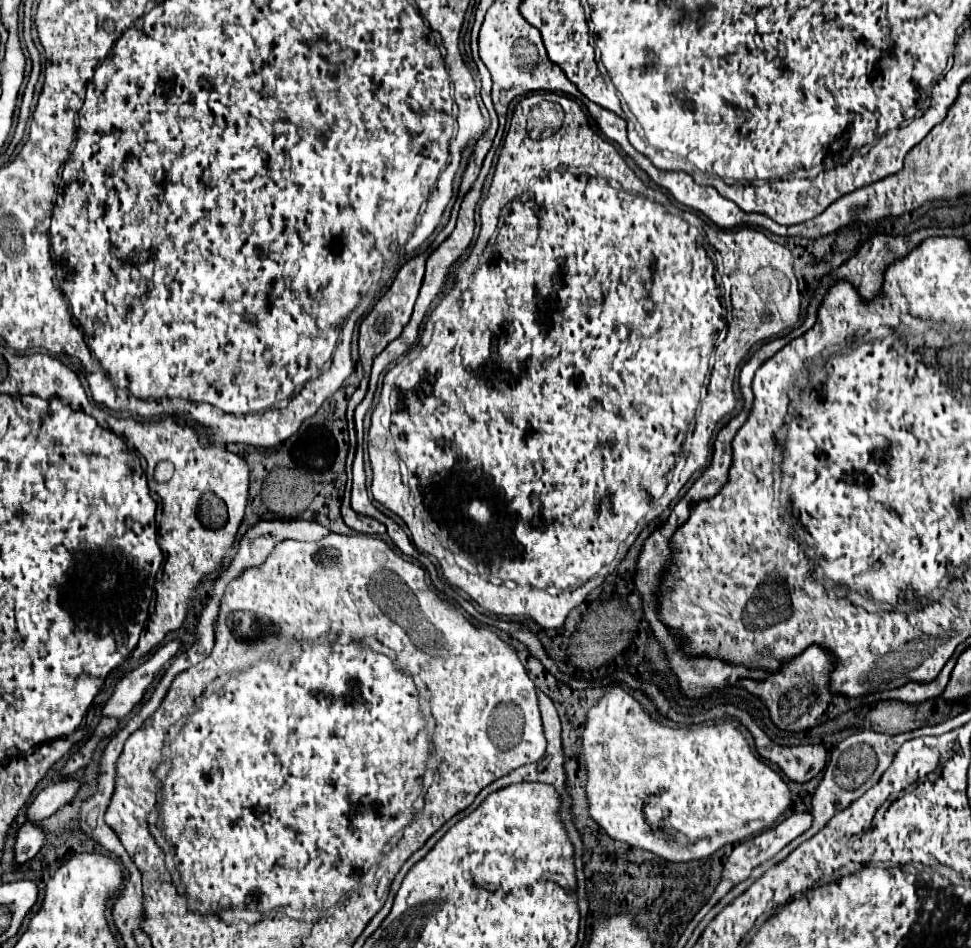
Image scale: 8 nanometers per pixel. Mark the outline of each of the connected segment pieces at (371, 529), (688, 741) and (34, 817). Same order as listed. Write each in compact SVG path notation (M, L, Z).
M343 505L341 515L343 515L345 523L347 523L351 529L359 531L359 533L371 533L371 535L381 535L381 533L385 533L385 525L383 525L383 523L379 523L377 519L365 517L365 515L357 515L355 511L349 509L349 505Z
M613 687L589 711L583 731L583 757L587 763L587 799L591 817L611 839L651 851L665 861L695 861L713 855L727 843L739 843L753 833L769 829L789 807L787 783L749 749L745 737L731 725L667 727L653 721L647 711L621 687Z
M63 779L59 783L45 787L27 809L27 821L39 825L43 819L51 817L59 807L67 805L77 793L77 789L79 789L79 783L73 779Z

